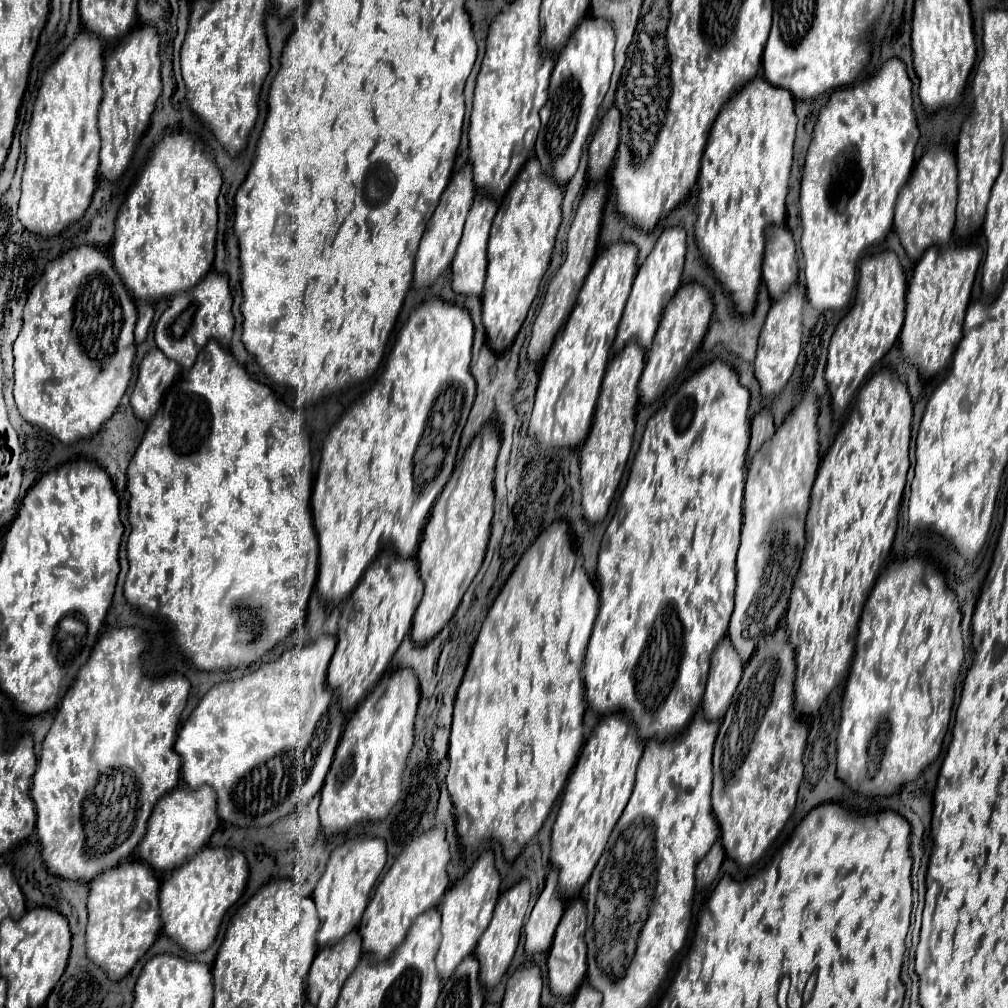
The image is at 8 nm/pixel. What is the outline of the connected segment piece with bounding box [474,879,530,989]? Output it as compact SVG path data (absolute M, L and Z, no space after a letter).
M522 879L514 887L504 891L496 903L494 917L492 917L488 929L482 933L478 947L474 951L474 957L480 963L480 981L486 989L492 989L500 983L500 979L504 977L504 973L514 957L516 945L520 941L520 929L522 929L522 921L524 921L524 915L528 909L528 901L530 901L530 883L528 883L528 879Z

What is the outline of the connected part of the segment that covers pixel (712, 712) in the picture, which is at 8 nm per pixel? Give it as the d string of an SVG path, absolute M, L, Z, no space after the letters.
M724 637L712 653L706 691L702 697L702 711L706 719L720 721L724 717L742 677L742 667L744 663L740 655L732 647L730 639Z

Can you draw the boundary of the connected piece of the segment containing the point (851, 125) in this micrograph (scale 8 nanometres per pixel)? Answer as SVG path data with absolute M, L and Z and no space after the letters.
M888 59L872 79L866 79L856 87L834 91L828 103L820 109L806 153L800 187L800 247L806 265L806 297L818 311L842 309L852 299L860 253L868 245L884 241L892 229L896 197L912 171L918 137L920 131L912 109L912 83L900 59Z

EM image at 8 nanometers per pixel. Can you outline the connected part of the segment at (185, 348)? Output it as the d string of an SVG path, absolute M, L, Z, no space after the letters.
M210 271L196 287L170 299L168 309L154 325L154 341L158 349L168 359L174 359L182 369L190 369L204 343L208 343L208 339L216 339L222 347L228 347L234 329L234 317L230 307L232 295L226 273Z

